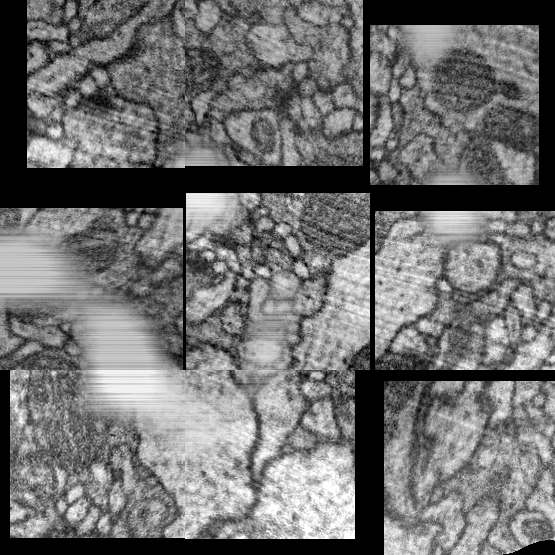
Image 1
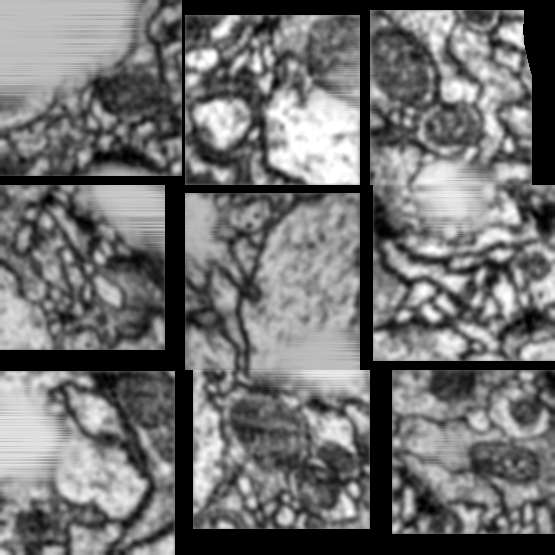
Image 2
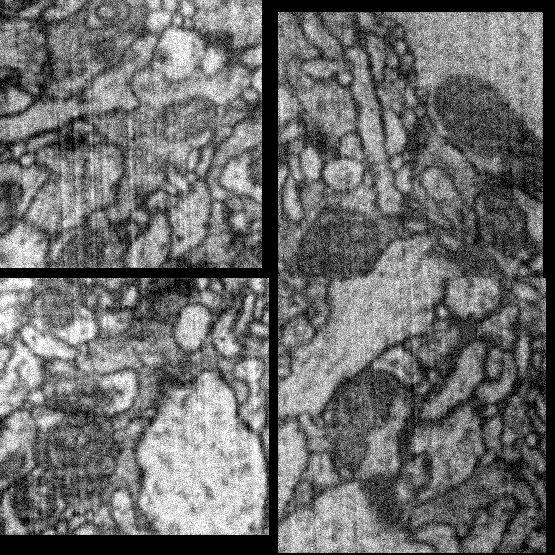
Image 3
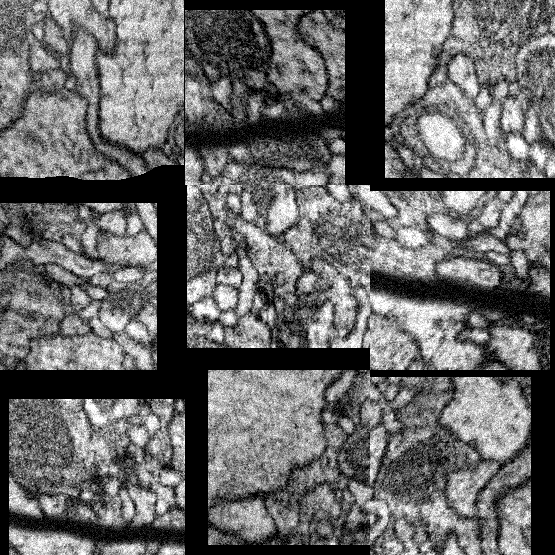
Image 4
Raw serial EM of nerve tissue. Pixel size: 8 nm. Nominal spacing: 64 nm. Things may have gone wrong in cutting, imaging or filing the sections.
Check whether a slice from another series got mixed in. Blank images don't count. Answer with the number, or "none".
none

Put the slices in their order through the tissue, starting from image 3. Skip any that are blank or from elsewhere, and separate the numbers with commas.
3, 1, 2, 4

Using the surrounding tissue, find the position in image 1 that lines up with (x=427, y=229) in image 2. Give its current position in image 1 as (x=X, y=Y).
(x=96, y=12)

